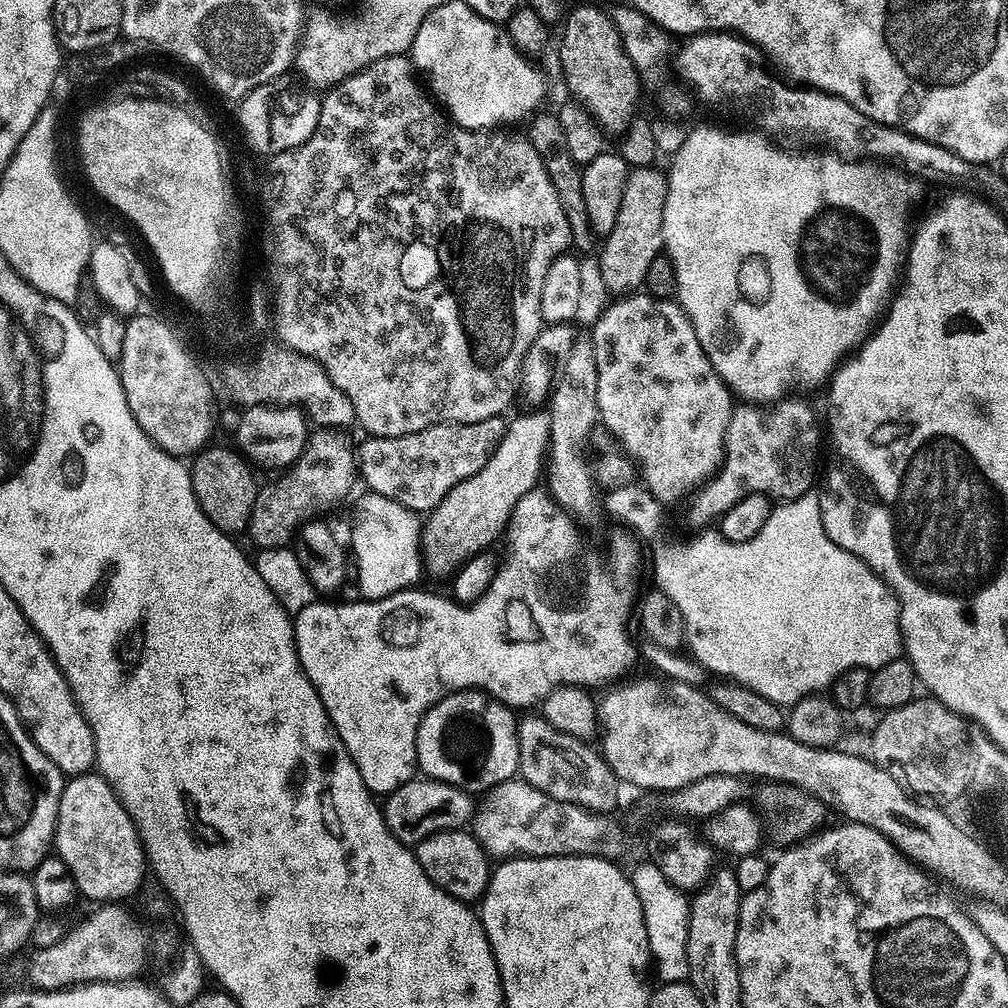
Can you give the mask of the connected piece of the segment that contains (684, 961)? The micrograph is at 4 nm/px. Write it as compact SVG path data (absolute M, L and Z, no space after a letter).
M654 862L640 864L630 872L632 886L642 902L642 914L646 918L646 938L648 950L654 961L654 972L664 982L684 982L688 980L688 959L686 958L686 938L688 937L689 897L668 881L666 874Z

